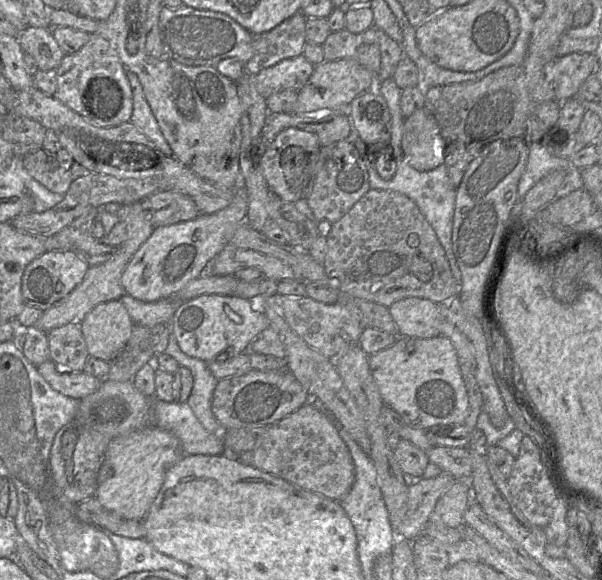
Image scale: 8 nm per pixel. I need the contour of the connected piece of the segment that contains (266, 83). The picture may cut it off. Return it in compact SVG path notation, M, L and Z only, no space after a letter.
M302 54L287 58L252 76L253 86L264 99L283 90L298 91L306 84L314 67Z

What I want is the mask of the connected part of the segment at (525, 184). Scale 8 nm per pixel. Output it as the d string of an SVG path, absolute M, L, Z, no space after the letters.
M541 142L529 143L526 168L519 180L517 193L519 199L544 176L557 169L572 167L569 158L560 158L551 154Z

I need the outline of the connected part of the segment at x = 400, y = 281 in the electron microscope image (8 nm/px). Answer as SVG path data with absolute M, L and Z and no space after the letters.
M370 189L341 219L331 224L326 239L327 254L322 264L325 268L327 276L332 280L338 281L339 291L342 294L347 294L365 301L378 303L386 307L390 307L393 303L408 297L424 298L437 304L442 304L453 299L454 297L459 296L461 284L456 282L451 273L450 264L447 260L446 253L439 242L435 231L423 216L416 203L404 194L394 191Z

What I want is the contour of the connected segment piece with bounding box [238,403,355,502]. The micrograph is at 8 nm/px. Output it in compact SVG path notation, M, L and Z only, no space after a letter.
M306 403L265 427L267 432L261 445L239 454L238 461L338 502L348 494L355 479L354 465L329 413L317 404Z

